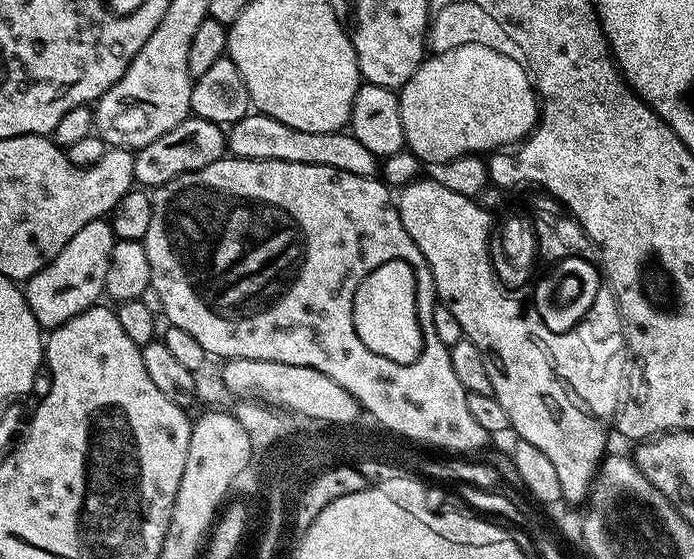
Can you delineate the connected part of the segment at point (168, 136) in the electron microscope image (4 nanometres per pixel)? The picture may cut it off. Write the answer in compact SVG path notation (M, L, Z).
M189 115L188 119L178 122L174 130L166 130L162 138L154 138L154 142L135 153L133 181L145 189L155 190L182 174L202 170L202 166L210 166L223 160L225 156L225 129L214 122L206 122L202 118Z

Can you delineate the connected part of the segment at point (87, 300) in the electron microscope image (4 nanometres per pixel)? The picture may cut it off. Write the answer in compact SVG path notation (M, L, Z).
M107 219L90 222L82 226L82 230L78 230L70 242L66 242L52 263L26 281L22 291L41 329L51 330L66 323L80 312L93 307L99 301L96 299L105 295L106 266L110 266L110 250L116 241L116 235Z

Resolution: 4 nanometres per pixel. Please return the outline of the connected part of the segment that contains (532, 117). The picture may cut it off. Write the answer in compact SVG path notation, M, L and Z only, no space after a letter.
M495 36L490 44L463 44L429 55L398 92L407 151L431 166L459 156L491 153L525 139L539 121L539 101L527 68L512 44Z

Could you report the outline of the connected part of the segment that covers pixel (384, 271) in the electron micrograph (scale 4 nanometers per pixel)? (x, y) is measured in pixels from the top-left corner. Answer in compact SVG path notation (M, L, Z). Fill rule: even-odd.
M382 262L358 286L352 303L352 321L358 338L374 354L395 364L409 364L422 354L424 339L418 322L418 298L414 270L406 262Z

